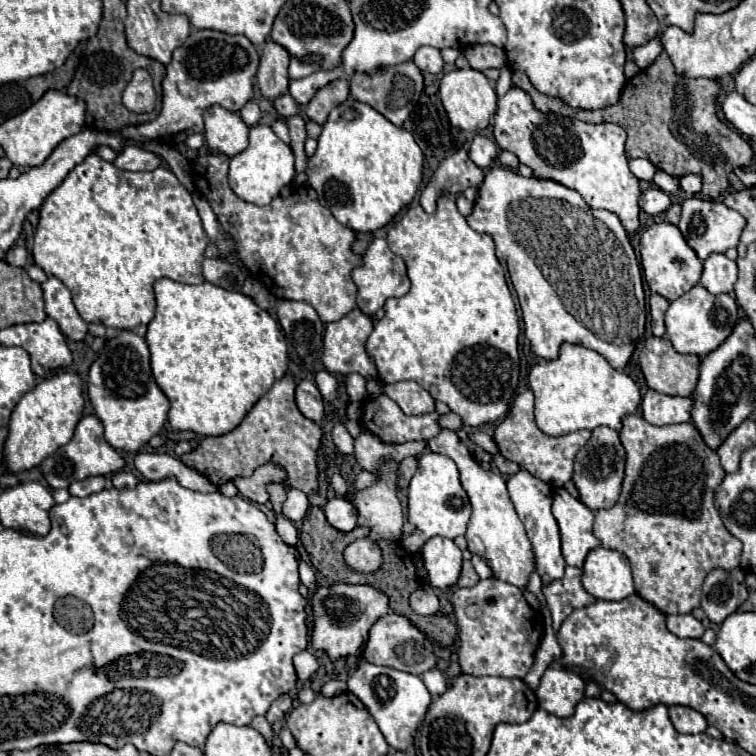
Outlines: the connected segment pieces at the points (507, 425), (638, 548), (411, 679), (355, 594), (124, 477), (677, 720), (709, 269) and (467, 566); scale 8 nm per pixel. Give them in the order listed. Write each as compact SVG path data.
M524 391L514 399L514 403L510 407L510 413L496 427L494 441L498 443L500 453L508 461L518 463L522 469L526 469L534 477L538 477L538 479L542 479L550 485L560 487L566 481L570 481L572 471L574 471L574 457L588 443L590 435L592 435L590 431L568 433L566 437L548 437L548 435L544 435L538 429L536 421L534 421L534 395L532 395L532 391Z
M630 415L624 419L620 441L626 449L626 477L622 483L620 499L614 507L596 511L594 537L602 547L620 551L628 557L634 575L636 593L654 605L664 615L692 613L700 607L700 591L706 575L714 569L732 571L740 567L742 543L726 533L720 513L714 507L714 491L724 479L724 469L718 461L718 453L708 449L692 423L654 427L642 421L642 415Z
M360 659L356 671L348 679L348 691L352 691L366 705L368 713L374 717L376 725L380 727L382 735L386 737L392 749L414 753L414 737L430 705L428 689L418 675L396 671L390 667L380 667L366 659Z
M334 583L330 587L316 587L310 595L310 605L314 625L310 639L312 649L324 651L332 663L350 655L360 657L370 627L388 613L388 597L370 585Z
M118 471L114 477L112 477L112 485L114 487L118 487L118 489L122 489L122 487L134 487L134 485L138 485L138 477L136 475L132 475L132 473L126 473L126 471Z
M674 705L674 707L668 707L668 711L670 711L670 719L672 719L678 733L696 735L696 733L704 733L708 727L708 723L704 721L704 715L690 709L690 707Z
M714 253L704 261L700 283L712 295L732 293L734 283L736 283L736 273L738 273L738 267L732 259L728 259L726 255Z
M464 561L464 565L462 565L462 575L460 575L460 581L458 581L458 587L472 587L472 585L476 585L476 583L478 583L478 575L476 575L472 563L470 563L470 561Z

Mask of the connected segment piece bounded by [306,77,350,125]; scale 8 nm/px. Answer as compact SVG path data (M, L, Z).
M334 79L330 81L326 87L318 89L318 93L312 97L312 101L308 103L306 107L306 115L316 121L318 125L322 125L328 117L328 113L340 105L342 101L348 99L348 93L350 93L350 85L346 79Z

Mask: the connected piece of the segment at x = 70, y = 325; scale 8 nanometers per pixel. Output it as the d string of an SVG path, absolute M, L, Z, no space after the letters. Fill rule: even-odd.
M48 277L44 283L40 283L42 293L44 293L44 303L46 303L46 315L52 317L62 333L68 339L74 341L82 341L86 335L86 321L78 315L74 303L72 303L72 295L66 289L66 285L56 279L56 277Z

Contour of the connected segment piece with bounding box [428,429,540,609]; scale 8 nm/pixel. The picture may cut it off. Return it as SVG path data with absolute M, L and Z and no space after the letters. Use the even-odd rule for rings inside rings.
M442 429L436 437L432 437L428 441L428 449L434 453L450 457L458 465L460 483L462 483L462 487L468 493L468 499L472 503L472 517L470 517L468 531L466 531L468 551L484 557L490 563L490 567L498 579L510 581L512 585L518 585L518 589L522 589L526 601L538 609L540 607L538 597L534 597L532 593L526 593L526 589L524 589L528 575L534 571L534 553L530 553L530 541L526 537L524 525L522 525L520 517L516 515L516 509L508 497L506 481L500 475L480 467L472 459L468 447L462 445L460 437L452 429Z

